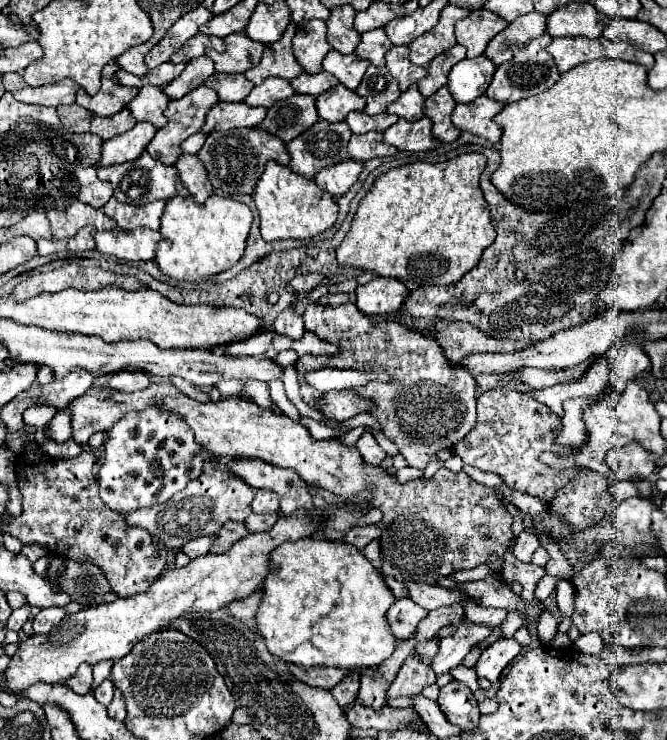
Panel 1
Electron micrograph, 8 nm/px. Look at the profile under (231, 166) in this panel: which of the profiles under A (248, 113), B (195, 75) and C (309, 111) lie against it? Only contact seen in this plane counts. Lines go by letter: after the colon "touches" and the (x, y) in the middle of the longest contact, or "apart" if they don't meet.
A: touches (233, 128)
B: apart
C: touches (272, 134)

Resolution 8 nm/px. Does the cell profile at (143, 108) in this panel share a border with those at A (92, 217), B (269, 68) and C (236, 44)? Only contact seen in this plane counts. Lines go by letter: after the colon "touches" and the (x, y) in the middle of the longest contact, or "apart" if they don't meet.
A: apart
B: apart
C: apart

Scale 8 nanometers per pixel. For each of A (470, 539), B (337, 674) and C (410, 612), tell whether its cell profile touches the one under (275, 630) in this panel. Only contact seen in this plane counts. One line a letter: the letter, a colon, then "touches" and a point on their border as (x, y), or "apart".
A: touches (379, 570)
B: touches (318, 667)
C: touches (388, 621)

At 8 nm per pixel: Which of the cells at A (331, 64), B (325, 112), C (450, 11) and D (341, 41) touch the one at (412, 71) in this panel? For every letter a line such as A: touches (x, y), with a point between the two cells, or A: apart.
A: apart
B: apart
C: touches (412, 61)
D: apart

